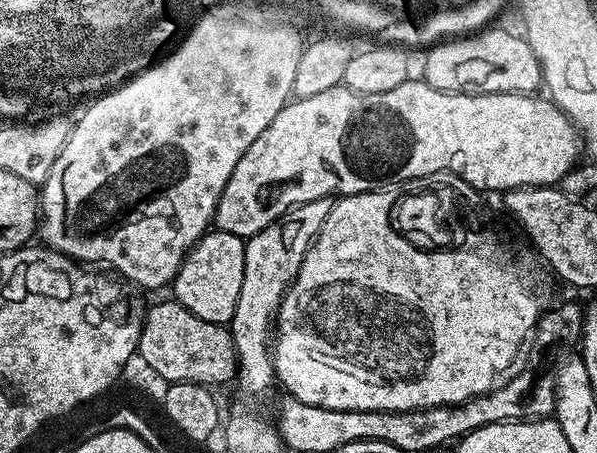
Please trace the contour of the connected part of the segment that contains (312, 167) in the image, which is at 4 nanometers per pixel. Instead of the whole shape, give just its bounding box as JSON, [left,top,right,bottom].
[214,80,581,240]

